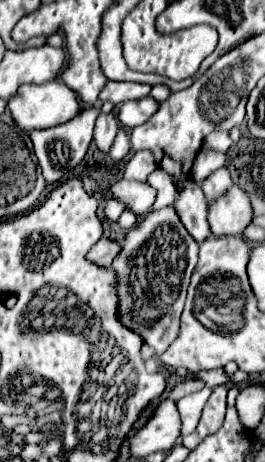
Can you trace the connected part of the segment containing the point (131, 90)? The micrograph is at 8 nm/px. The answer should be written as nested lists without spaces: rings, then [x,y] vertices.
[[[108,82],[106,88],[100,94],[100,100],[108,100],[112,104],[122,104],[128,100],[140,100],[150,94],[148,84],[136,84],[136,82]]]

